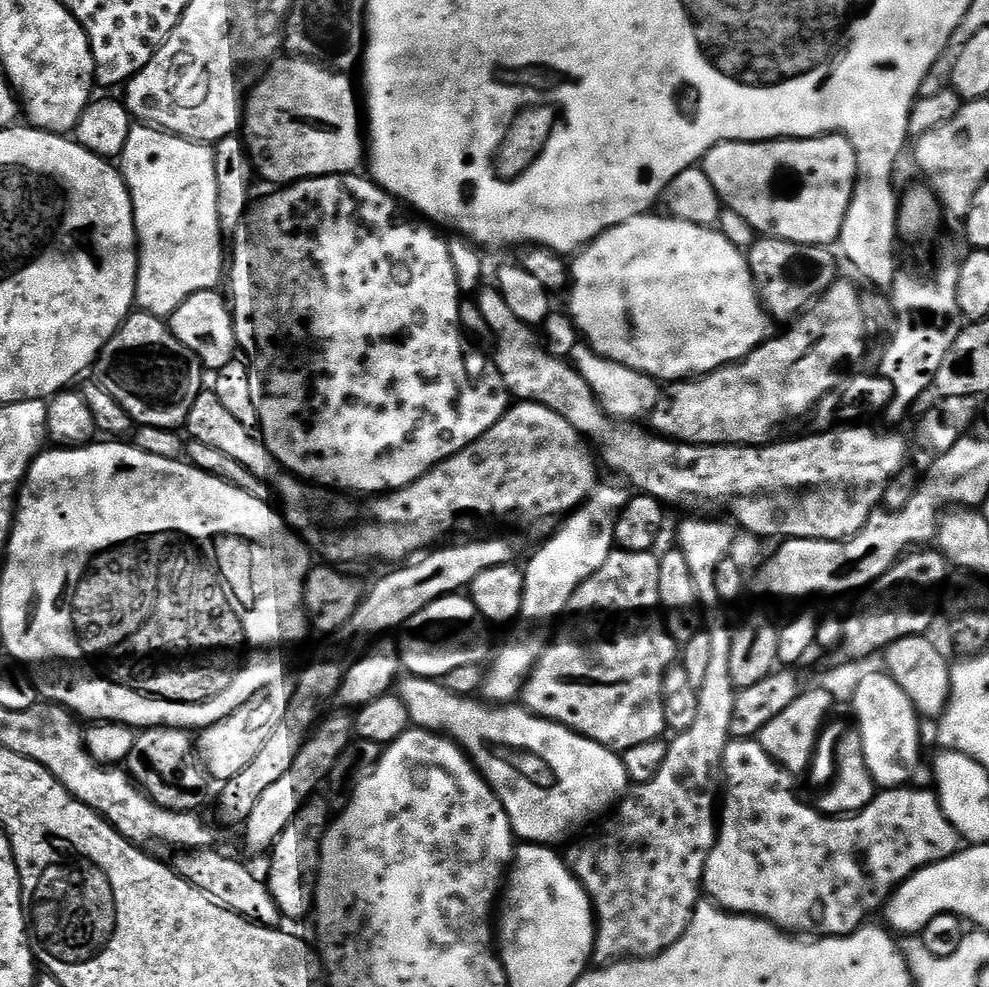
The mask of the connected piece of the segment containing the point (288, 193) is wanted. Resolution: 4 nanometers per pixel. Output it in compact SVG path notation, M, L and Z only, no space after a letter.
M360 175L315 176L312 180L298 180L273 191L276 193L265 200L257 199L249 207L230 240L230 307L232 321L236 323L236 342L250 370L250 394L254 397L254 410L258 410L260 419L258 432L270 454L278 458L282 467L305 481L345 488L348 492L387 494L418 482L422 474L482 438L490 426L507 414L510 393L489 357L487 360L476 352L464 352L464 328L460 325L462 293L448 240L440 237L441 233L431 223L416 224L417 217L396 197L367 175Z

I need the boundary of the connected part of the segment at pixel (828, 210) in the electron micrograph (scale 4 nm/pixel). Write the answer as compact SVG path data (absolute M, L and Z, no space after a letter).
M826 134L822 138L813 140L725 140L723 144L714 146L705 154L702 167L704 173L710 178L710 182L714 182L714 190L718 190L721 201L730 210L742 214L742 218L746 218L746 222L750 222L753 233L764 238L776 236L780 240L789 240L799 244L832 246L839 241L842 222L846 218L846 210L850 210L850 202L856 185L856 155L850 142L842 134Z

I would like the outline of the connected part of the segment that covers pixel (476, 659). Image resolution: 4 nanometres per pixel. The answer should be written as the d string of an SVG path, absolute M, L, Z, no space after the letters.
M467 595L444 596L438 602L430 602L422 614L414 614L410 622L404 625L399 633L398 647L403 667L413 676L426 676L429 678L443 678L450 674L450 670L458 670L458 666L480 664L488 656L488 636L484 633L486 621L474 602Z

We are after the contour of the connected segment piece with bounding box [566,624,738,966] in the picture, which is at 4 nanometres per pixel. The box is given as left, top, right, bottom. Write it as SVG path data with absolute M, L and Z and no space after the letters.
M720 624L711 625L710 642L714 659L709 663L706 679L698 690L698 715L694 726L671 737L672 745L656 777L649 784L640 784L637 788L635 785L607 817L608 825L593 840L573 843L573 848L566 852L568 869L588 891L596 913L594 960L597 965L617 964L619 960L651 960L653 956L662 954L674 946L682 934L686 934L694 910L700 905L706 862L716 845L724 755L729 740L733 739L734 698L738 691L730 678L732 632Z

